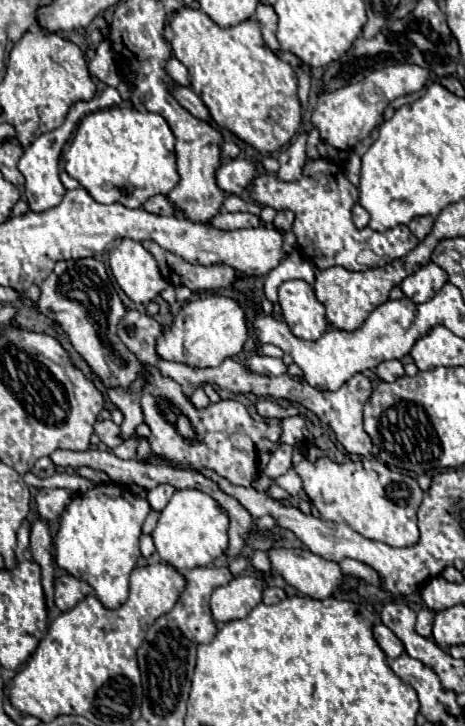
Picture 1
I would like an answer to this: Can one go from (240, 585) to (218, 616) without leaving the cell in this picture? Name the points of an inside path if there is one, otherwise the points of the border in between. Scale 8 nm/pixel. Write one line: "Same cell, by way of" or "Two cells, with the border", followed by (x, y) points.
Same cell, by way of (231, 604)

